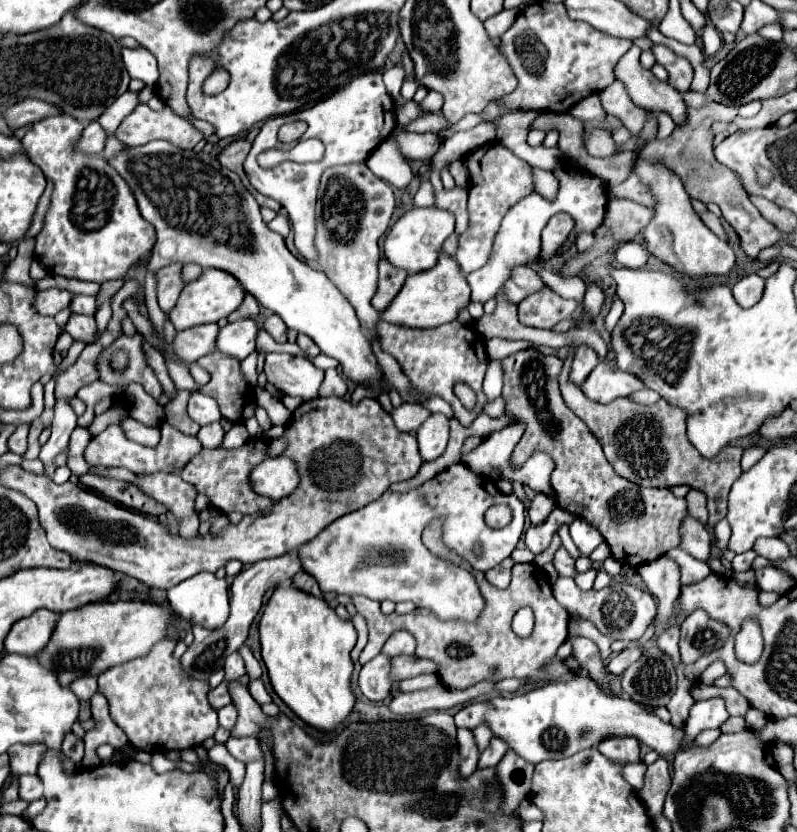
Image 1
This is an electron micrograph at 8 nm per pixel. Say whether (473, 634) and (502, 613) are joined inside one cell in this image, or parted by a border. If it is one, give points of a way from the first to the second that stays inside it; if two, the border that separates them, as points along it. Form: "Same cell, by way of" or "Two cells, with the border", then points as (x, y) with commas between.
Same cell, by way of (490, 629)

